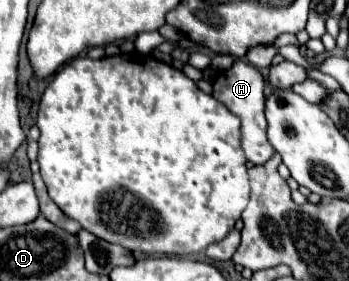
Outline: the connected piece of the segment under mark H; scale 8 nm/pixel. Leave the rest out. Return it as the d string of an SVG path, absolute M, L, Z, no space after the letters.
M237 59L231 69L221 71L213 81L213 97L219 99L221 103L225 103L227 109L241 119L241 145L243 145L247 161L251 161L253 165L261 165L275 155L273 147L265 135L267 119L263 113L263 107L265 107L263 85L265 85L263 75L251 63L247 63L243 59Z

